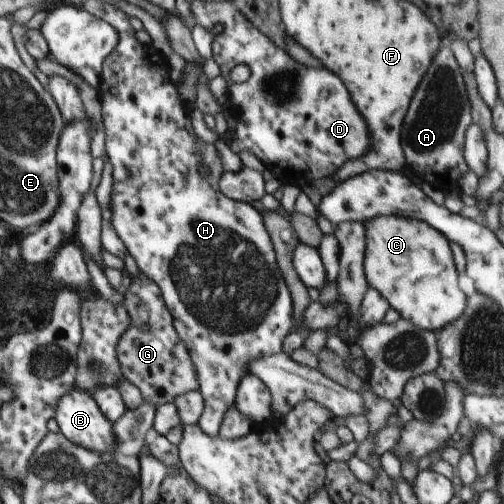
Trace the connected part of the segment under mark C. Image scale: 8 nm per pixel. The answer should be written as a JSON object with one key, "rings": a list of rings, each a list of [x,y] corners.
{"rings":[[[380,215],[363,222],[365,226],[364,270],[369,286],[378,290],[396,309],[402,319],[413,322],[419,329],[439,332],[441,328],[462,316],[467,296],[458,285],[458,271],[450,241],[431,224],[420,219],[398,215]]]}

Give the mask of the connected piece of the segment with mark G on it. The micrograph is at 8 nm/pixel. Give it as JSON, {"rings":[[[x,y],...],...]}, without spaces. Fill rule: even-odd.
{"rings":[[[140,271],[136,277],[132,277],[123,305],[131,314],[133,324],[119,343],[119,361],[126,380],[140,389],[145,402],[157,407],[174,402],[176,398],[191,391],[198,391],[201,384],[197,368],[186,343],[174,328],[172,313],[161,295],[159,286],[147,274]],[[141,324],[148,324],[146,332],[140,329]]]}

